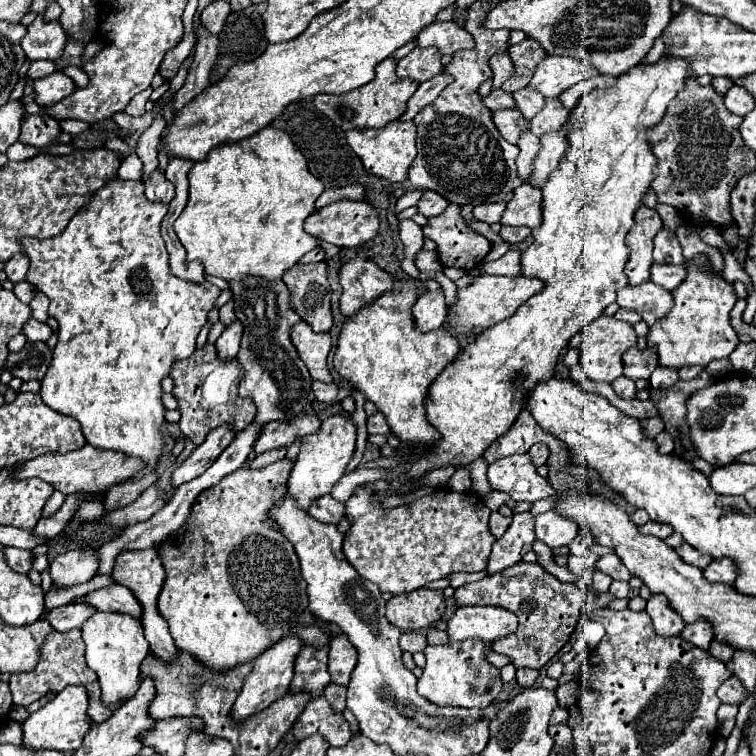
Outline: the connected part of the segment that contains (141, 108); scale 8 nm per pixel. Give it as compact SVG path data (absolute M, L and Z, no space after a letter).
M149 87L149 91L143 91L143 93L139 93L139 95L135 95L135 99L127 105L127 109L125 109L125 113L129 113L129 115L133 115L133 117L141 117L143 113L145 113L145 103L147 103L147 99L149 99L149 95L151 95L151 87Z

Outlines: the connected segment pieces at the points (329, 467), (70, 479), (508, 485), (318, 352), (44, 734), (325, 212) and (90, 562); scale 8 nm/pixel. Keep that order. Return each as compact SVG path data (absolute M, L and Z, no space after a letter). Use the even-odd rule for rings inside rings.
M333 415L325 421L321 421L321 427L317 433L305 435L301 439L299 457L293 465L289 481L287 481L287 489L297 499L301 509L307 509L311 505L311 499L331 493L333 485L341 479L349 459L355 453L355 437L357 437L355 431L357 431L357 425L353 423L351 415Z
M85 445L79 451L71 451L65 455L47 453L43 457L35 457L23 465L17 465L13 469L13 477L17 477L17 479L39 477L39 479L51 483L63 495L71 495L71 493L79 493L79 491L99 493L99 491L107 491L109 487L113 487L121 481L131 479L135 473L139 473L141 467L143 467L143 463L139 459L131 459L129 455L123 455L119 451L105 451L105 449L95 449L91 445Z
M527 453L503 457L489 465L487 479L493 489L507 491L515 501L539 501L555 495L547 479L537 475Z
M299 321L291 327L291 343L307 365L313 381L333 381L327 369L327 355L331 351L331 337L327 333L315 335L307 323Z
M65 687L61 693L57 693L47 705L43 705L39 711L31 713L23 721L23 747L33 751L43 749L55 749L55 751L75 751L83 743L83 735L89 731L91 721L87 715L87 691L77 687Z
M335 201L323 209L313 211L313 215L309 215L307 221L303 223L303 229L309 235L313 235L321 241L327 241L331 245L357 247L357 245L361 245L377 235L379 217L377 217L377 211L365 201Z
M79 547L55 557L53 563L49 565L49 571L57 587L71 587L95 577L99 569L99 561L101 559L97 549Z

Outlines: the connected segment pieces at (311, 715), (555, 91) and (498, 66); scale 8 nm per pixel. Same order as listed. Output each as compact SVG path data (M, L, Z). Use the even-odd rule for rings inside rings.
M325 697L307 703L303 715L299 715L293 725L293 735L297 741L307 739L313 733L321 733L331 747L343 747L351 739L351 729L343 713L335 711Z
M545 55L543 61L537 65L529 87L539 91L543 97L559 97L577 81L589 79L597 73L599 71L591 67L591 63L583 63L581 59Z
M497 53L491 59L491 71L493 71L493 87L501 87L503 81L507 81L513 75L513 63L507 53Z

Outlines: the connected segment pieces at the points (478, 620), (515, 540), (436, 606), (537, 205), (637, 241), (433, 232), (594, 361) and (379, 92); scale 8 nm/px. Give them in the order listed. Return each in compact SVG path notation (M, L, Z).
M457 607L455 615L447 621L447 635L455 641L459 639L483 639L491 643L499 637L505 637L517 629L515 613L503 607Z
M515 513L513 523L505 531L503 537L497 539L487 571L499 573L523 559L527 551L533 549L535 543L535 517L531 513Z
M423 587L415 589L413 593L393 595L387 601L385 617L389 619L389 623L403 631L417 631L439 621L443 611L445 611L443 591Z
M529 183L519 185L513 191L513 199L507 203L503 217L503 225L511 227L537 227L541 223L541 191Z
M645 205L637 207L635 227L627 235L627 245L631 249L631 255L629 255L625 273L629 277L629 283L649 281L649 267L653 263L653 257L651 257L653 237L661 227L663 227L663 221L655 209L649 209Z
M449 203L443 213L431 217L423 227L423 235L437 243L437 255L443 267L461 267L467 271L477 267L491 251L491 243L471 231L461 217L461 207L455 203Z
M601 315L599 319L595 319L593 323L589 323L585 327L585 337L583 337L583 343L579 345L579 363L583 365L585 373L593 381L611 383L613 379L617 379L617 377L623 375L621 355L629 347L635 347L635 345L637 345L637 333L635 333L633 325L629 325L625 321L617 321L615 317Z
M395 57L385 59L383 63L379 63L377 77L371 83L367 83L363 87L357 87L357 89L353 89L349 93L343 93L343 95L325 95L325 93L321 93L313 99L313 103L321 113L325 113L343 131L367 129L367 127L379 129L379 127L387 125L389 121L399 119L405 113L405 105L407 105L409 97L419 87L419 83L415 83L411 79L399 79L397 73L395 73L395 65L397 65Z

